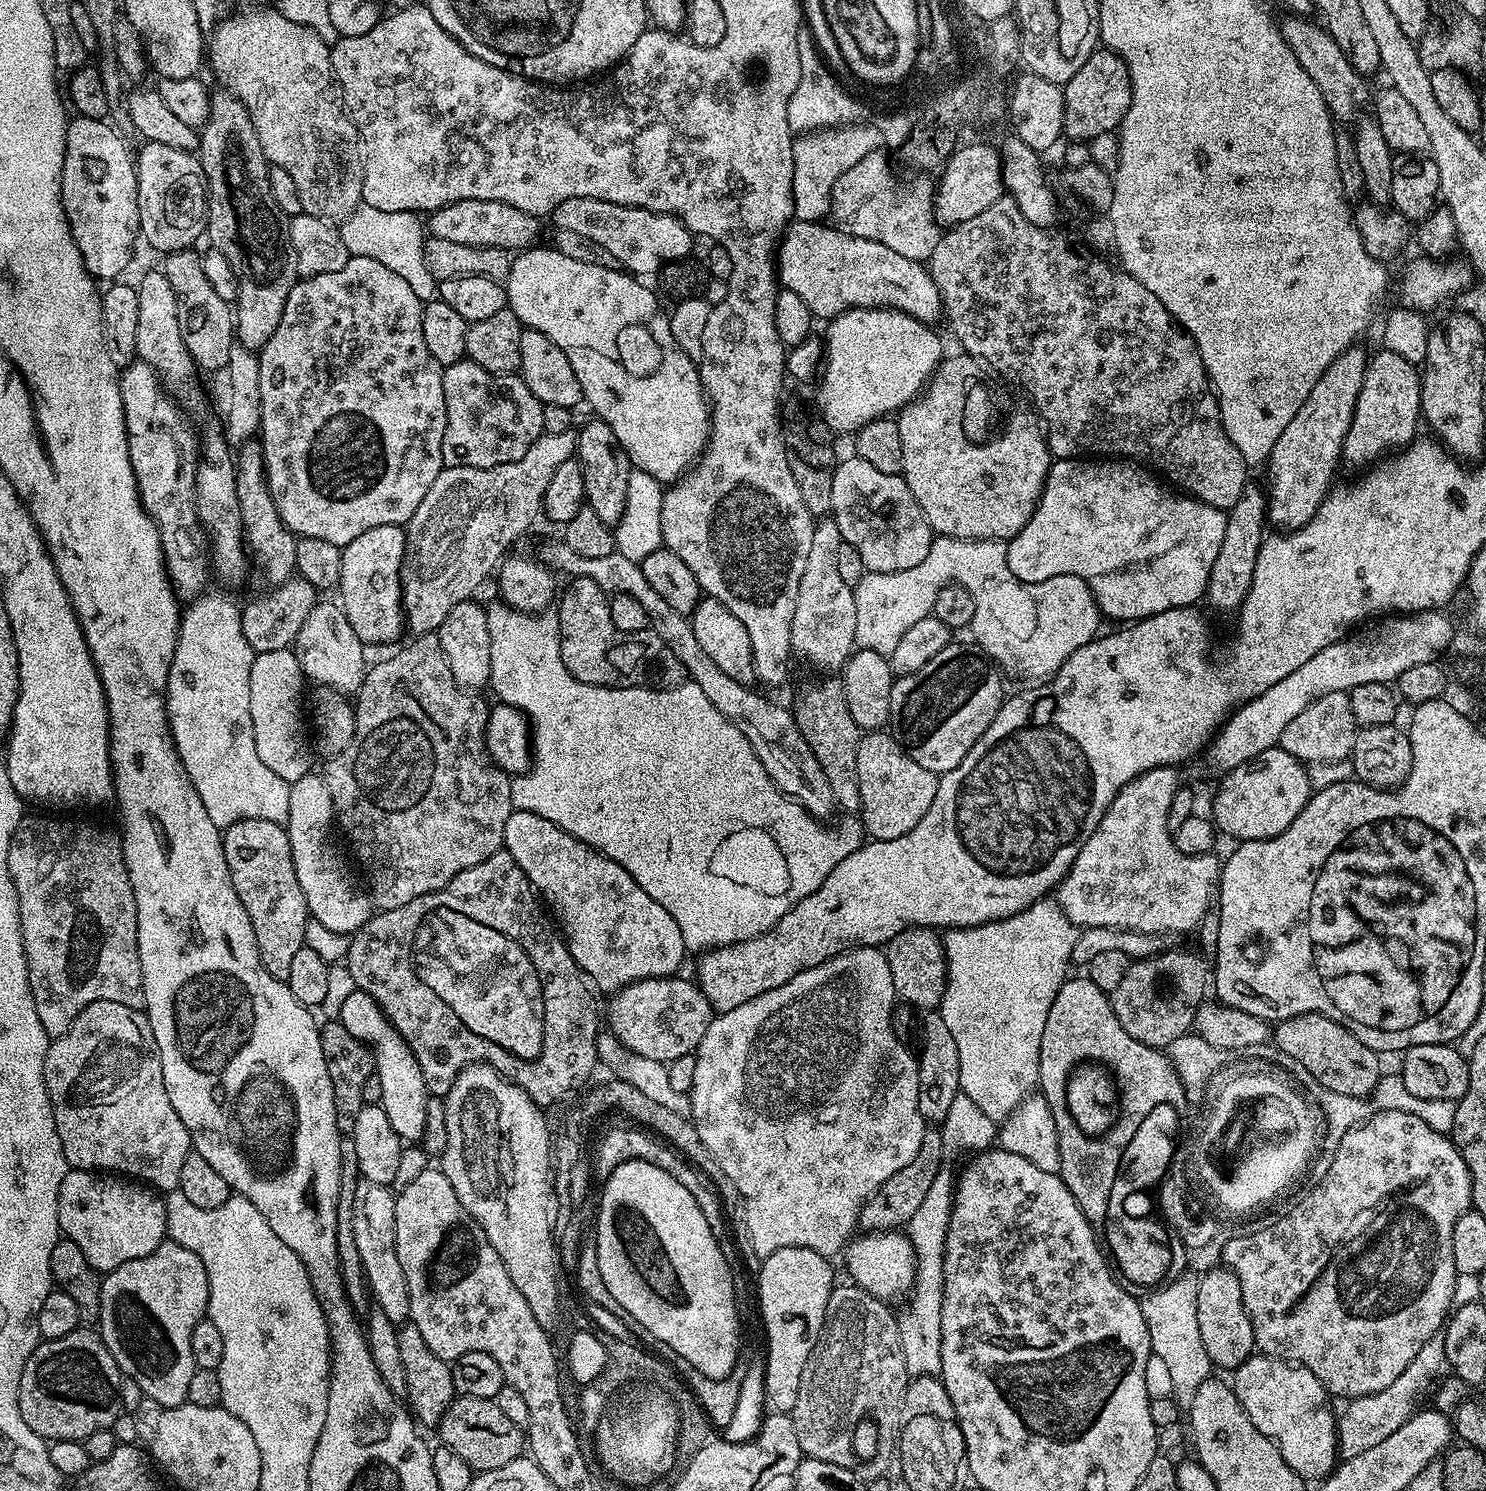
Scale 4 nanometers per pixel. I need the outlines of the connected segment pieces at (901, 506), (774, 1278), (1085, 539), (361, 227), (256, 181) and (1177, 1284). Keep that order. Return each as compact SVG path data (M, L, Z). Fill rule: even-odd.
M859 458L841 459L833 474L834 502L830 513L840 531L840 539L862 554L870 572L910 570L926 558L934 533L919 508L903 475L882 474L870 462Z
M783 1248L763 1257L760 1268L760 1316L764 1319L764 1336L768 1339L768 1357L764 1360L764 1400L772 1412L791 1413L798 1402L798 1386L802 1383L802 1366L814 1350L814 1342L822 1330L826 1302L830 1298L834 1281L829 1257L805 1248Z
M1123 458L1053 459L1048 470L1048 476L1044 479L1044 489L1040 491L1040 501L1036 503L1032 517L1028 519L1026 526L1022 526L1022 530L1017 536L1007 541L1006 562L1010 566L1010 574L1014 574L1014 578L1018 578L1023 584L1033 586L1038 582L1046 582L1055 576L1082 578L1082 582L1086 582L1086 586L1090 586L1090 590L1094 594L1101 617L1108 619L1109 616L1112 620L1120 620L1116 622L1144 620L1147 616L1153 616L1166 610L1191 608L1197 603L1195 600L1203 601L1208 591L1208 579L1210 578L1210 570L1214 567L1214 558L1218 558L1218 549L1221 548L1222 537L1226 534L1228 518L1225 509L1203 504L1202 501L1187 494L1181 494L1171 487L1168 487L1169 489L1163 488L1159 482L1161 483L1147 467Z
M364 204L356 208L354 214L347 216L339 225L339 229L349 256L374 258L374 262L382 262L382 266L394 270L398 278L406 278L410 290L414 290L420 300L427 302L437 295L438 281L430 274L430 270L426 270L426 228L417 213L374 210L374 206Z
M219 91L212 92L210 118L198 132L198 155L204 182L208 185L206 236L212 239L211 247L220 251L226 262L230 262L238 278L238 298L234 301L236 335L243 347L259 350L270 342L270 334L278 330L282 310L286 310L286 298L290 298L290 290L298 279L292 226L290 217L278 210L278 202L274 202L274 194L270 194L270 165L262 150L262 142L258 142L258 134L246 106L233 92Z
M1192 1274L1179 1276L1174 1282L1139 1297L1139 1301L1142 1318L1146 1318L1150 1330L1152 1355L1163 1359L1174 1381L1172 1396L1187 1406L1194 1398L1194 1390L1214 1372L1212 1359L1206 1354L1206 1346L1202 1346L1202 1334L1198 1330L1198 1279Z

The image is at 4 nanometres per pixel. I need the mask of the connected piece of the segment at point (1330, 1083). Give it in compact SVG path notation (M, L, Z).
M1307 1012L1279 1021L1274 1028L1274 1044L1304 1066L1322 1086L1355 1098L1368 1098L1381 1087L1381 1057L1366 1046L1346 1026L1316 1012Z

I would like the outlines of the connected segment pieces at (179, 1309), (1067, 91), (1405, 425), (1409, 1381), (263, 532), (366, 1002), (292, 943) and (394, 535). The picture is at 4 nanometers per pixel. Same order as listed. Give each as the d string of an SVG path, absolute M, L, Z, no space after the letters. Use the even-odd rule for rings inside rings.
M165 1239L164 1243L146 1254L146 1258L134 1258L113 1272L107 1273L100 1281L102 1290L102 1310L98 1321L98 1331L104 1344L110 1350L114 1362L118 1362L121 1373L127 1379L138 1382L145 1397L155 1400L165 1408L177 1408L185 1403L190 1390L190 1378L196 1373L194 1353L190 1351L190 1333L194 1326L205 1319L208 1310L208 1279L206 1266L186 1246Z
M1107 50L1092 52L1090 58L1086 58L1082 70L1078 70L1078 74L1074 74L1074 78L1070 78L1062 87L1064 89L1064 136L1069 141L1087 142L1098 138L1098 134L1116 132L1124 120L1126 110L1130 110L1132 83L1128 67L1126 62L1122 62L1120 56L1113 52Z
M1380 350L1376 357L1373 355L1369 359L1354 410L1353 424L1345 436L1342 455L1345 465L1353 464L1356 468L1361 467L1360 469L1375 465L1381 458L1407 448L1417 439L1416 427L1421 427L1422 424L1421 379L1421 369L1400 354Z
M1437 1333L1414 1356L1414 1359L1398 1378L1385 1390L1377 1394L1364 1395L1349 1401L1342 1414L1337 1417L1337 1455L1340 1460L1356 1458L1365 1450L1378 1446L1385 1438L1390 1438L1395 1430L1404 1425L1409 1417L1419 1409L1419 1404L1435 1386L1445 1379L1451 1368L1446 1358L1445 1338L1443 1333Z
M259 439L247 440L239 449L236 460L236 489L240 520L244 523L244 539L255 571L256 568L260 571L261 578L268 586L285 584L296 572L297 537L284 525L278 514L278 506L274 506L274 498L270 494L264 469L264 452L260 448Z
M357 990L350 994L350 998L346 998L346 1003L342 1005L338 1021L354 1038L372 1049L374 1075L378 1082L382 1082L379 1105L386 1110L386 1118L390 1118L394 1134L398 1134L404 1142L423 1141L430 1093L410 1046L396 1032L396 1028L380 1008L377 997L368 990Z
M246 818L223 829L222 835L232 885L242 906L246 906L246 914L250 914L250 926L254 926L258 958L262 958L266 974L287 982L293 958L306 946L304 935L310 919L306 894L302 894L294 870L287 827L262 818Z
M399 524L390 526L374 526L374 530L366 530L366 534L358 534L354 542L343 545L342 574L338 585L338 603L344 609L346 618L350 618L350 627L365 646L372 644L388 644L405 631L404 605L400 589L400 567L404 561L405 529Z

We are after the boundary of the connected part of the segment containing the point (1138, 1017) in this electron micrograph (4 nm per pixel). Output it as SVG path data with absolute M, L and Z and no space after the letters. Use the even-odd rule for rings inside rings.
M1161 950L1155 956L1136 958L1129 963L1126 974L1118 986L1110 994L1112 1009L1122 1022L1122 1030L1130 1034L1130 1038L1138 1038L1151 1048L1167 1049L1178 1038L1189 1035L1196 1019L1196 1011L1205 1003L1204 987L1210 984L1210 968L1204 965L1204 960L1196 952L1167 952Z

